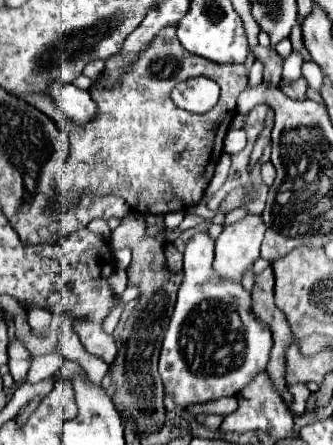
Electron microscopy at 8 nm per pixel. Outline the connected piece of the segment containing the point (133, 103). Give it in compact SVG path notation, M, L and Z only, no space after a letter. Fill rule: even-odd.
M174 27L162 29L120 83L100 83L100 87L92 87L90 95L98 105L98 117L86 127L70 129L70 157L64 163L62 175L54 177L52 181L54 207L66 213L79 202L83 194L120 197L142 215L166 215L198 205L222 155L224 137L236 115L236 97L242 93L242 89L246 89L246 85L248 73L244 65L220 65L204 57L196 57L180 45ZM194 75L210 77L220 85L220 101L202 115L184 111L170 103L174 85Z

